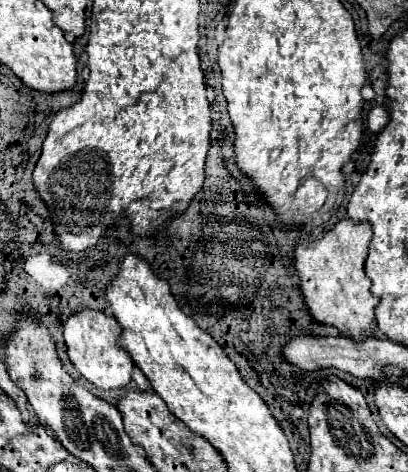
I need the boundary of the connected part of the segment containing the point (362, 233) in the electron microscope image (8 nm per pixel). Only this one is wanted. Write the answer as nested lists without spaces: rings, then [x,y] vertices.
[[[342,218],[330,230],[322,232],[320,238],[298,238],[294,246],[294,268],[312,318],[350,334],[354,340],[366,340],[376,332],[374,306],[378,304],[378,298],[370,294],[370,280],[364,276],[370,238],[370,222]]]

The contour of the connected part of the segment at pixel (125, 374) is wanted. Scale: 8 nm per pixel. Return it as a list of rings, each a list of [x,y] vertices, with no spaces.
[[[90,308],[70,314],[68,320],[64,322],[64,340],[66,340],[68,356],[72,364],[88,382],[104,390],[120,388],[128,384],[134,368],[132,356],[116,344],[118,334],[120,334],[120,324],[116,322],[116,318],[108,318],[104,312],[96,312]]]

